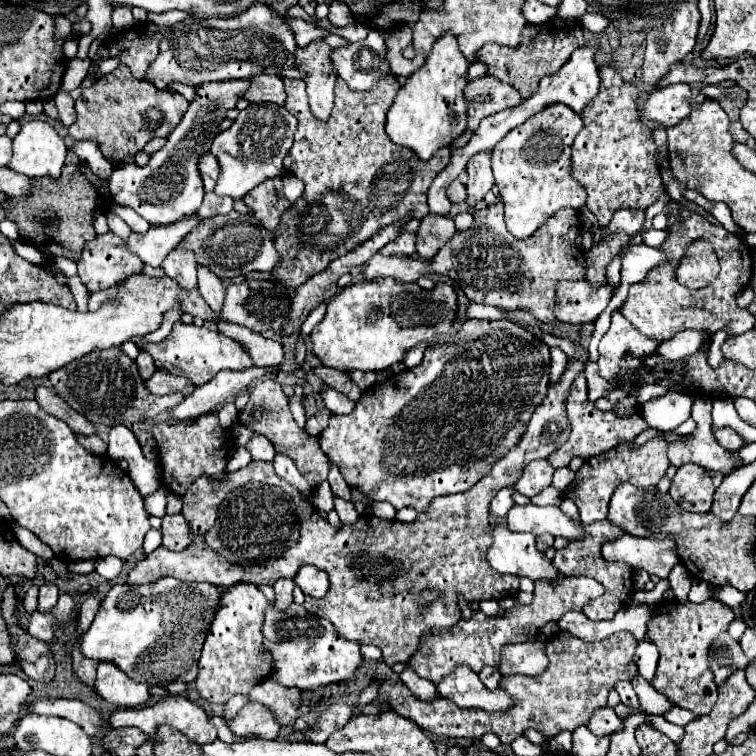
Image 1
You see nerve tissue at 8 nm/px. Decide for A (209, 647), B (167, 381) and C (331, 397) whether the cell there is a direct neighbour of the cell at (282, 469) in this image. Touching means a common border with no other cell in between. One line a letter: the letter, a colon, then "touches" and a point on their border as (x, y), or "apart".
A: apart
B: apart
C: apart

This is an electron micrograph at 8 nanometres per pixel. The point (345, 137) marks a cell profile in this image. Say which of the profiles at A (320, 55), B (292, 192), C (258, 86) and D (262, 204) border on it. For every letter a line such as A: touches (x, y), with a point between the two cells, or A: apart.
A: touches (311, 111)
B: touches (300, 181)
C: touches (284, 91)
D: touches (277, 225)

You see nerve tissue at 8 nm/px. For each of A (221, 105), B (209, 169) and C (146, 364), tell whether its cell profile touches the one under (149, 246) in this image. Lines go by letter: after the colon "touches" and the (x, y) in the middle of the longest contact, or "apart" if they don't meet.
A: touches (173, 223)
B: apart
C: apart

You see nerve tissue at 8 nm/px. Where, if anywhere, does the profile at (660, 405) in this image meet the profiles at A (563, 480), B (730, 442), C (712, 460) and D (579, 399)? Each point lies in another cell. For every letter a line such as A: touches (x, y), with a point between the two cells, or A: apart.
A: apart
B: apart
C: touches (692, 408)
D: touches (644, 419)

